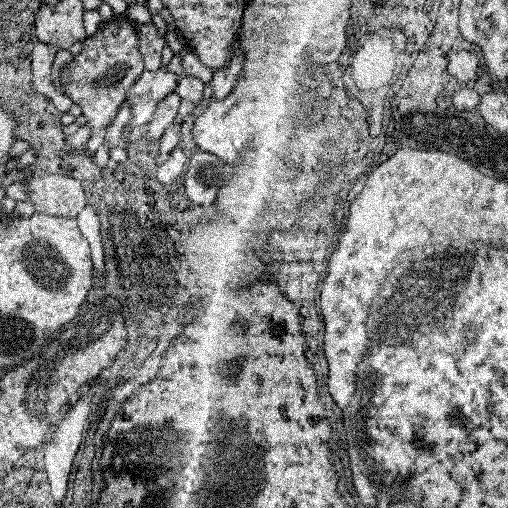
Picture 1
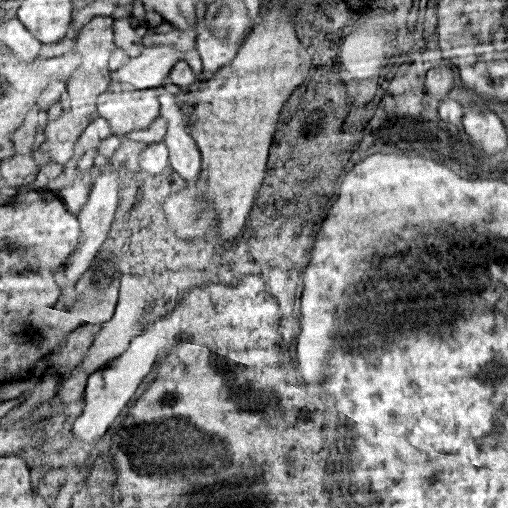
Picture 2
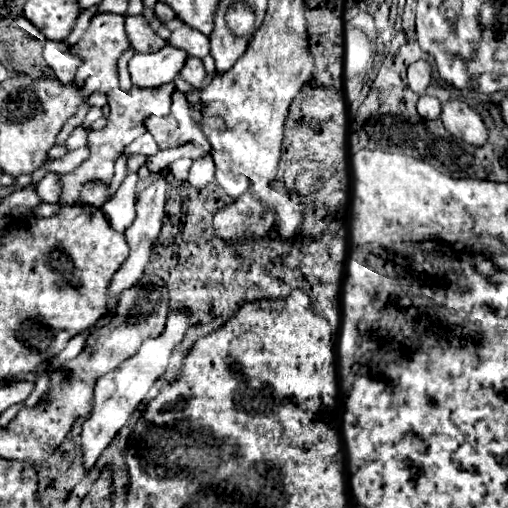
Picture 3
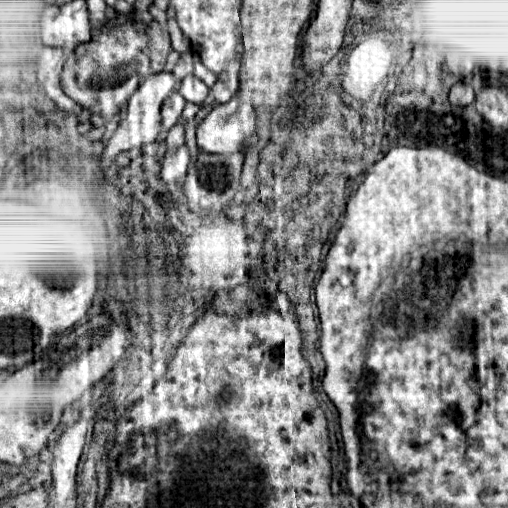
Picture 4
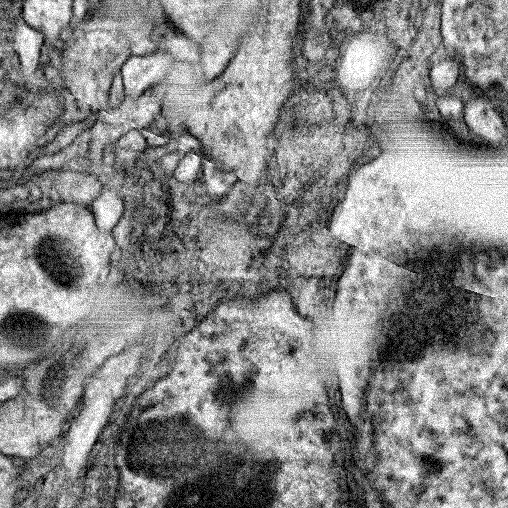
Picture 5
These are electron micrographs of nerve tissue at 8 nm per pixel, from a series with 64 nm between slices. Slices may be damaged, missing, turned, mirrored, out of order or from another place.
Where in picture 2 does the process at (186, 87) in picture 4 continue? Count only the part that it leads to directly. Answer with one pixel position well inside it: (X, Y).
(183, 76)

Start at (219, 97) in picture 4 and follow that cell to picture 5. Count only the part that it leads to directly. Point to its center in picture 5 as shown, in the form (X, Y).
(221, 45)

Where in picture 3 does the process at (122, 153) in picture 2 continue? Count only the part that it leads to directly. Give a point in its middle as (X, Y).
(141, 236)

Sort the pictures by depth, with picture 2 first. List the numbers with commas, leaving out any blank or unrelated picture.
2, 3, 5, 1, 4

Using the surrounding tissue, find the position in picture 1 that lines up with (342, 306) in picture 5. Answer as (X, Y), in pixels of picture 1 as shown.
(331, 290)

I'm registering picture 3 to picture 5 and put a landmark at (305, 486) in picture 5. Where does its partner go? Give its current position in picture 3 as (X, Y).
(325, 489)

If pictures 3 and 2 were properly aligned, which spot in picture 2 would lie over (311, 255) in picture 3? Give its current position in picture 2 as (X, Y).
(261, 240)

